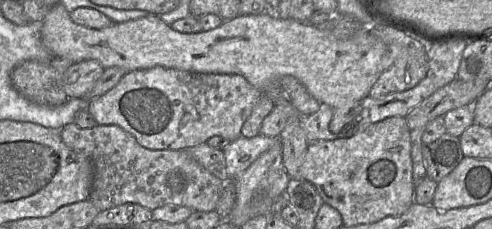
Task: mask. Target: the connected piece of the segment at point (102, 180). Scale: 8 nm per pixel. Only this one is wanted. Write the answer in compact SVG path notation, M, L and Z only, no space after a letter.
M74 123L59 130L64 144L75 152L86 155L94 169L88 200L100 211L126 203L138 204L154 210L162 206L185 206L193 211L214 211L224 188L224 182L203 168L187 150L149 150L121 127L96 125L90 129L79 128Z

